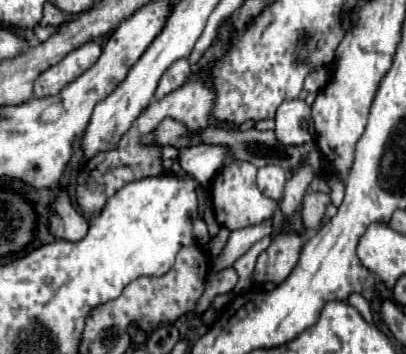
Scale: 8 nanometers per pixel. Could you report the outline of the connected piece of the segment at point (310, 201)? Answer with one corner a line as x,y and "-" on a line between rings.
310,192
304,196
302,204
302,220
306,228
318,228
326,206
330,204
330,194
326,192

